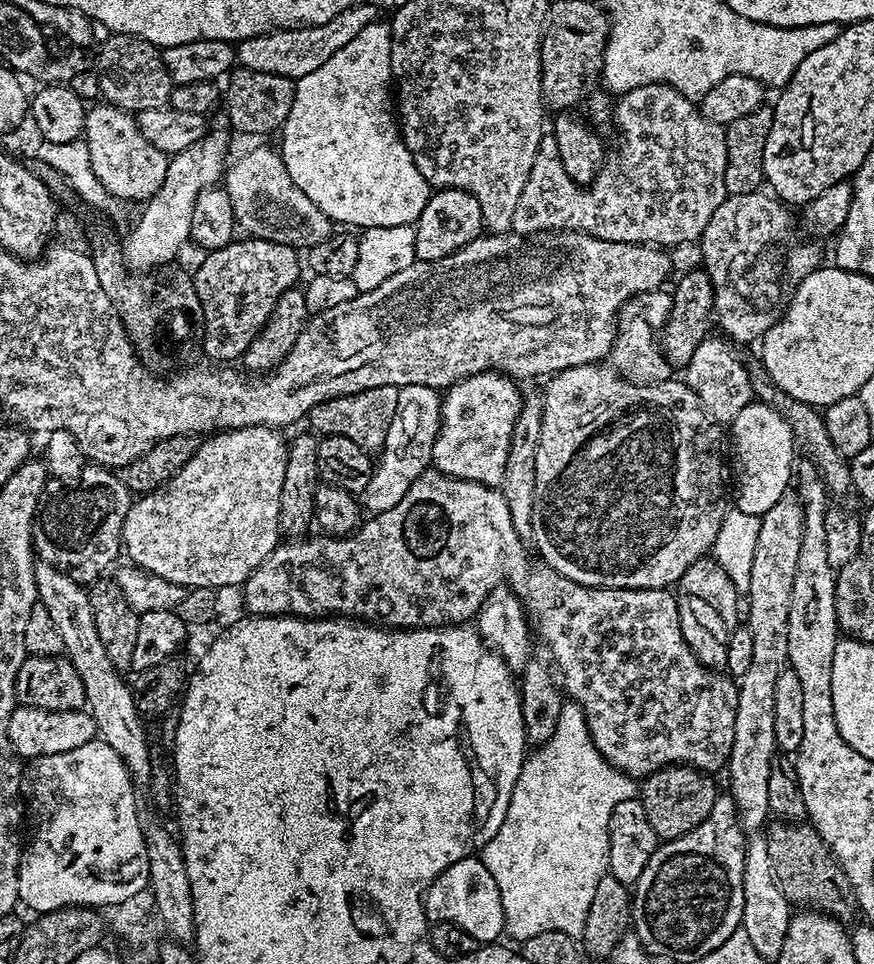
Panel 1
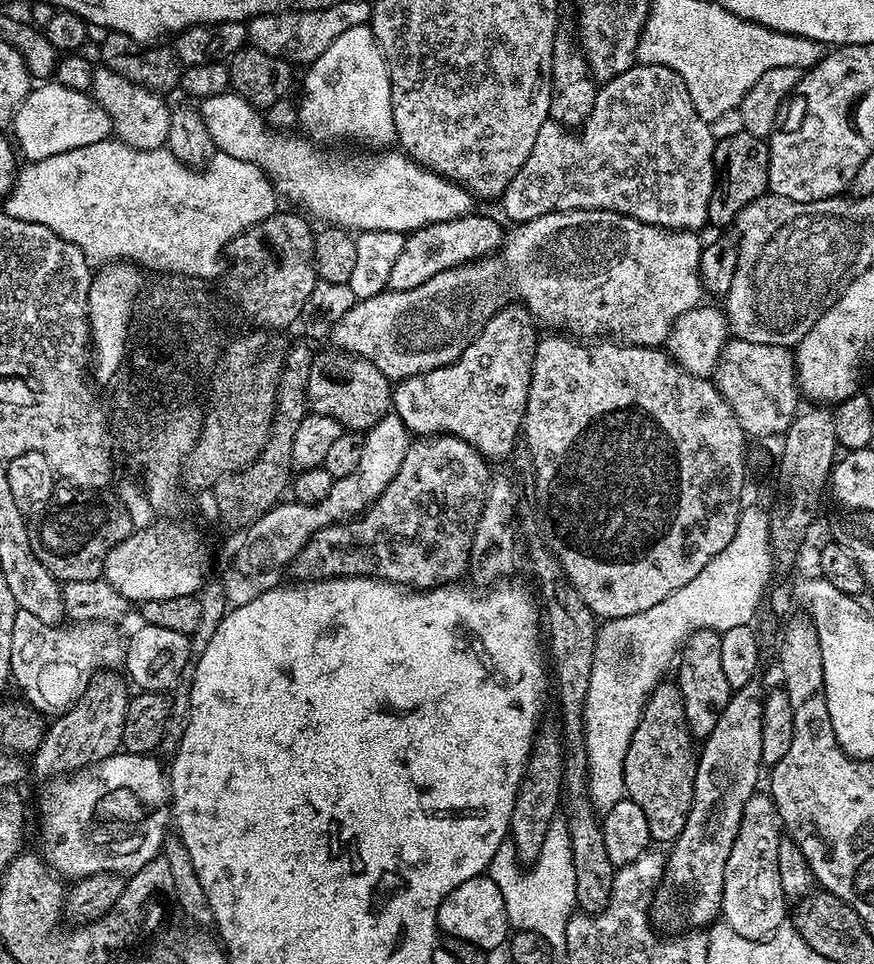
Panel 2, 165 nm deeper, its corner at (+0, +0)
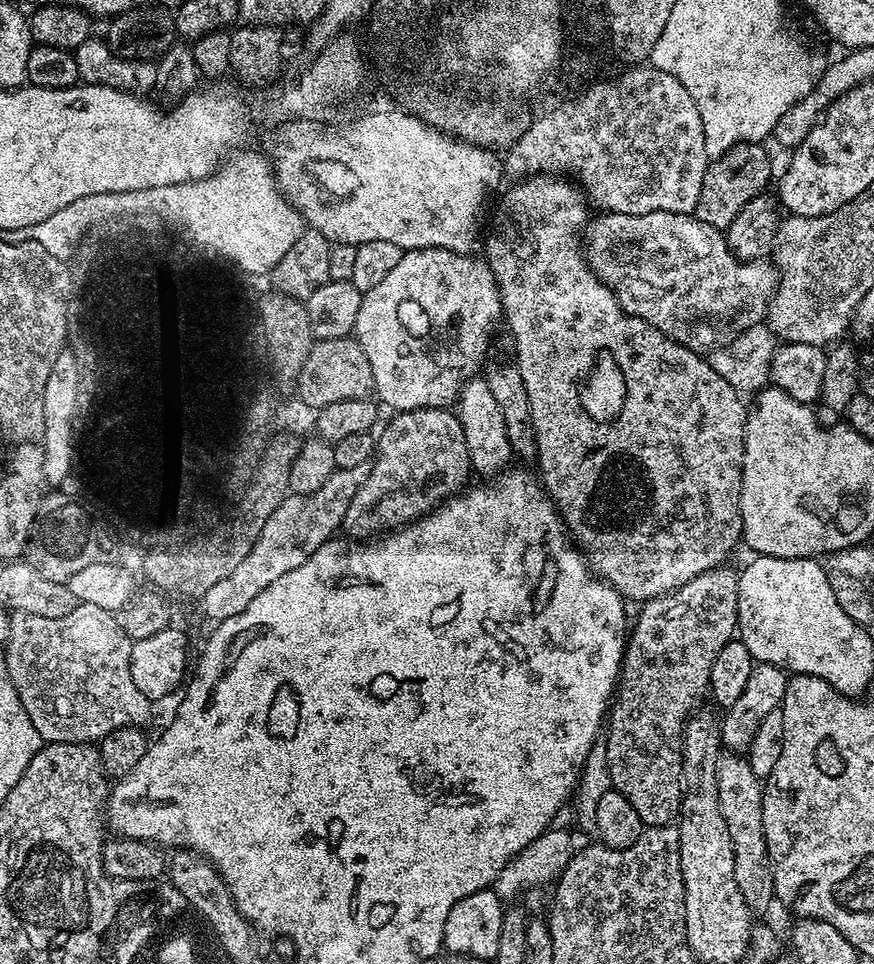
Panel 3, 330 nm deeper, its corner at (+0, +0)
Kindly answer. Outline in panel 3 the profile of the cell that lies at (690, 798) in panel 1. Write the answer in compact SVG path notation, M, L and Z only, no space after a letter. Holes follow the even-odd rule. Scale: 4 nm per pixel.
M728 567L711 568L706 570L706 574L698 574L698 578L686 582L686 586L666 596L643 601L641 608L644 609L637 614L636 625L633 628L631 625L630 635L626 640L624 659L620 666L618 695L614 700L615 708L617 704L616 713L614 708L606 726L608 741L603 747L606 750L611 787L622 793L630 806L634 806L634 810L638 810L638 818L645 826L668 826L677 819L684 774L684 726L697 711L696 703L709 691L708 679L719 651L738 632L738 572L735 567Z

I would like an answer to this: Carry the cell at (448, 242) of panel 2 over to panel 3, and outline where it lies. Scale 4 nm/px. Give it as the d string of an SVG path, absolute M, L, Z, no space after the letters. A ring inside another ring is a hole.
M414 248L405 251L398 266L374 290L364 293L354 336L370 362L374 392L381 405L389 404L396 412L444 410L447 404L457 403L464 384L479 373L492 327L499 320L501 323L502 309L494 274L483 259L476 259L441 248Z

